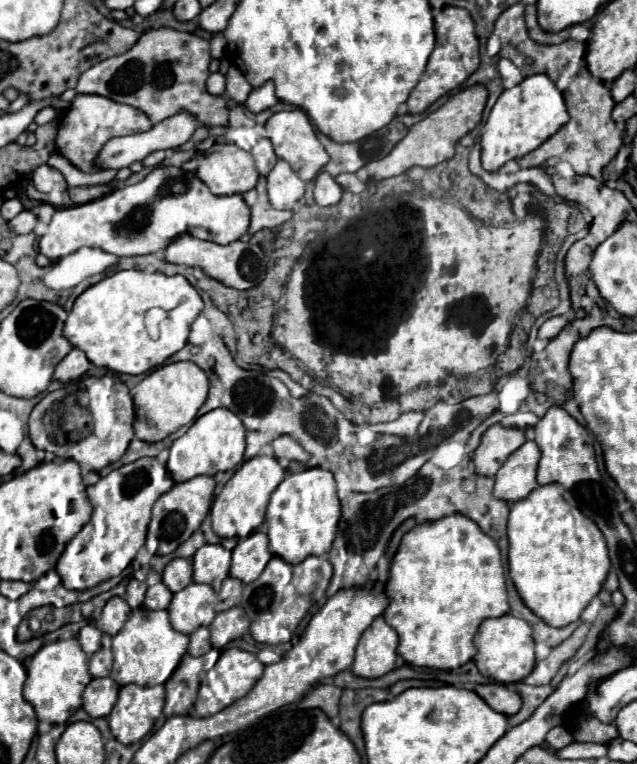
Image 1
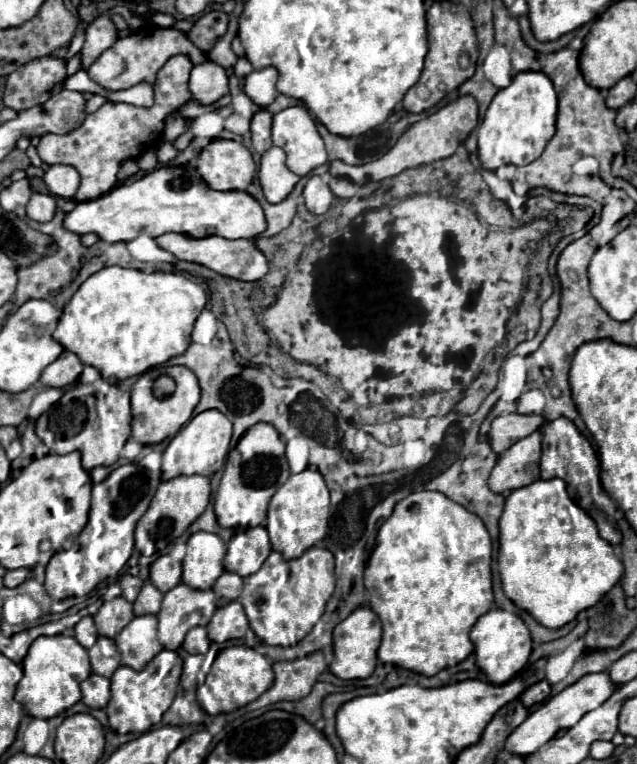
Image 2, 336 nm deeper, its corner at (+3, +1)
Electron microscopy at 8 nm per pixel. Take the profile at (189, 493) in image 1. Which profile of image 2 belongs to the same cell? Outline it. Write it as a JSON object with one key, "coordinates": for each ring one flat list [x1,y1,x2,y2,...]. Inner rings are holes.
{"coordinates":[[181,475,177,479,171,481,163,481,147,509,147,513,141,517,141,525,149,531,151,539,155,541,157,549,163,551,167,545,171,545,177,537,181,537,185,533,185,529,205,511,207,503,211,499,211,485,209,485,209,477,203,475]]}

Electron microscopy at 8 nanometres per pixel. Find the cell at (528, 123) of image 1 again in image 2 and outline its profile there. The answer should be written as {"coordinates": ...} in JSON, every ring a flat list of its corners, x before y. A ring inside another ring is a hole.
{"coordinates":[[539,71,517,73,509,87,499,89,487,113,476,130,477,156,485,169,499,169,501,165,527,165,535,161,549,139,555,135,557,93,551,79]]}

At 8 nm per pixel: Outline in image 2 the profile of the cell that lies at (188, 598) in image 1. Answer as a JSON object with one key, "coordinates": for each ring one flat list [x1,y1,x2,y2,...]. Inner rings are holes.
{"coordinates":[[179,583,165,593,159,619,159,641,165,649,179,649,187,631,197,625,207,625,217,605,213,591,197,591]]}

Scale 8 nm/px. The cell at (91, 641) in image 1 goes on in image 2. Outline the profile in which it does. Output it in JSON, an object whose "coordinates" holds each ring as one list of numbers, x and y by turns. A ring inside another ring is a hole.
{"coordinates":[[83,617,77,625,75,625,75,639,85,647,91,649,93,643,97,641,97,629,93,623,93,617]]}

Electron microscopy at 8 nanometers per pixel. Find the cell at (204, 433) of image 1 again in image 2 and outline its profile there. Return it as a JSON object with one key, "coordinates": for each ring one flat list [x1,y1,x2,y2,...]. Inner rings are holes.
{"coordinates":[[203,411,195,415,179,433,169,441,163,451,163,481,169,481,179,475,205,475,211,477,225,465,231,441,231,423,221,411]]}

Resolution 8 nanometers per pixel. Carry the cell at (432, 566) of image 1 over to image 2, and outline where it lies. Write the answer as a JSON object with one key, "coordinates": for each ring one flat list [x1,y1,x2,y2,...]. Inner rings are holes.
{"coordinates":[[439,491,411,493,395,505,393,515,377,533,377,545,365,569,365,587,369,593,369,607,383,623,383,641,377,651,379,661,427,677,441,669,455,667,473,651,469,639,471,627,493,607,489,531,477,515]]}

